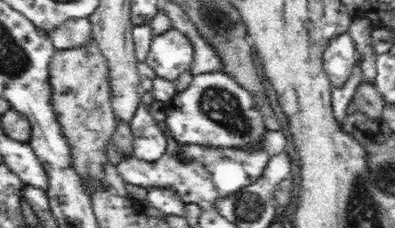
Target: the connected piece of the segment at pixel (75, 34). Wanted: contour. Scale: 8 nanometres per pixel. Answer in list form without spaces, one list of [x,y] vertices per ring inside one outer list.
[[[71,18],[65,20],[49,33],[56,50],[67,50],[70,47],[84,45],[93,39],[89,18]]]

